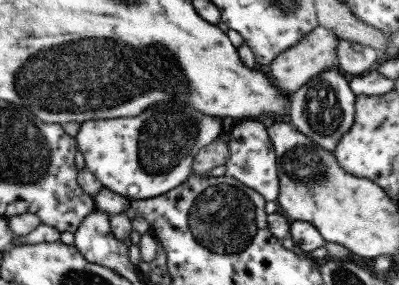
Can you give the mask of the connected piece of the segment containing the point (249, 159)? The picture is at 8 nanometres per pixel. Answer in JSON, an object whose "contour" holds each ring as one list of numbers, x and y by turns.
{"contour":[[243,120,240,124,231,126,226,142,229,154,224,164,225,174,256,190,266,201,276,201,279,195,278,168,266,126,257,120]]}

